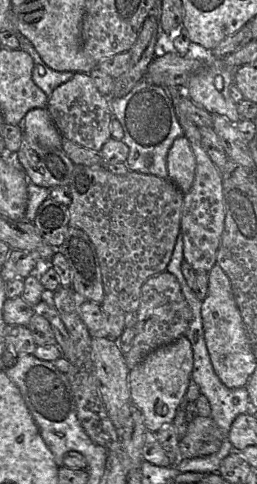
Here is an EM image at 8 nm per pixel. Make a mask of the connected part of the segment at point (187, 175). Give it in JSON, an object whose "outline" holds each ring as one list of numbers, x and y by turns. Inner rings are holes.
{"outline":[[185,136,174,140,167,155,168,179,186,194,192,187,196,172,196,159]]}

